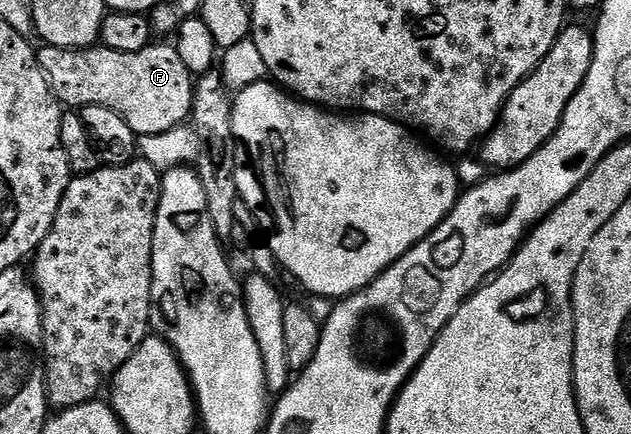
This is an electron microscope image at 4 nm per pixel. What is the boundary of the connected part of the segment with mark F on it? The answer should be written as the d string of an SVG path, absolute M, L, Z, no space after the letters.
M100 44L88 50L42 45L37 59L53 94L65 108L102 106L119 112L139 136L186 125L193 112L195 75L183 64L176 45L150 44L143 52L115 52Z

